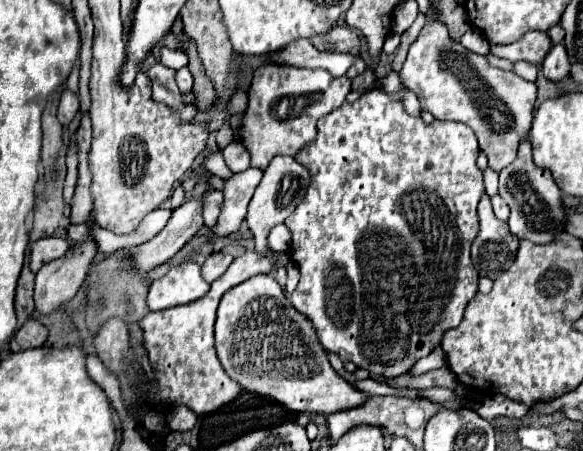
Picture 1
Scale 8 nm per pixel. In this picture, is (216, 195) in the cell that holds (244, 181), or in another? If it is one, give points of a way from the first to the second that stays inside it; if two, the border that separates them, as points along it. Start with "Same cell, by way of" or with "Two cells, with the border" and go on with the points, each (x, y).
Two cells, with the border (210, 227), (212, 227), (212, 225), (217, 224), (217, 222), (219, 221), (219, 216), (224, 204), (224, 194), (222, 190)

